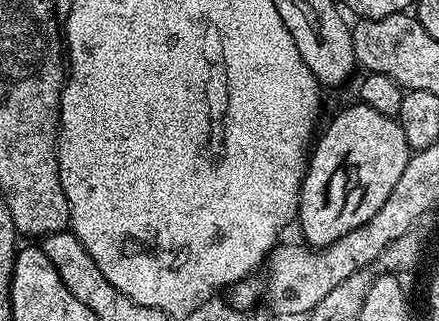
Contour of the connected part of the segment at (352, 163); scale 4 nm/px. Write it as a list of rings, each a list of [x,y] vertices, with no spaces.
[[[353,103],[344,109],[315,138],[314,148],[306,162],[304,181],[300,184],[300,204],[298,206],[298,222],[304,232],[303,240],[309,246],[324,249],[334,243],[346,231],[354,231],[354,227],[362,227],[390,199],[390,191],[402,179],[402,171],[406,171],[406,163],[412,158],[413,150],[408,148],[406,135],[402,135],[399,120],[387,117],[359,103]]]

